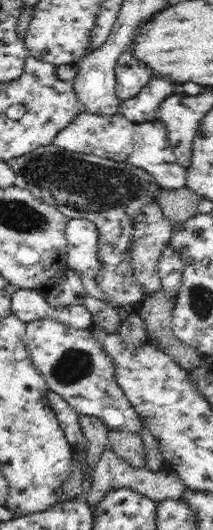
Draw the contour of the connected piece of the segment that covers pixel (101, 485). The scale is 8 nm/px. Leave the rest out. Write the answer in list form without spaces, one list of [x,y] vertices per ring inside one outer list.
[[[106,445],[101,459],[99,459],[92,473],[92,483],[87,493],[90,507],[95,509],[95,505],[97,505],[111,489],[121,489],[121,487],[133,489],[133,491],[142,493],[157,503],[168,499],[179,499],[189,488],[175,472],[170,470],[154,472],[147,467],[136,468],[130,466],[125,460],[117,456],[109,445]]]

